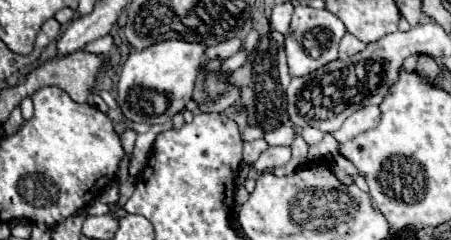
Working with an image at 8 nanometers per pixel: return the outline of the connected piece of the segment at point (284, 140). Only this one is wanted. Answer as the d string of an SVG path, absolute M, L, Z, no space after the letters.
M286 124L286 126L280 126L280 128L272 130L272 132L266 132L264 140L270 146L290 146L292 140L294 140L294 136L296 136L296 130Z

